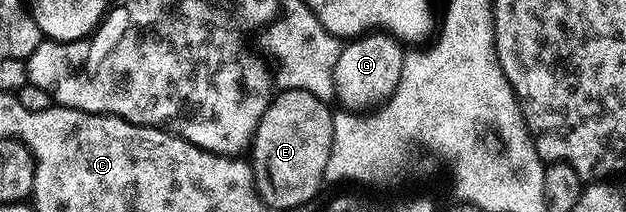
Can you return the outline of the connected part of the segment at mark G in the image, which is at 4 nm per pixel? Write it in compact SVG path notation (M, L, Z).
M364 33L344 42L337 69L333 69L335 99L347 109L369 109L381 104L397 89L397 81L401 81L404 54L404 44L388 33Z

